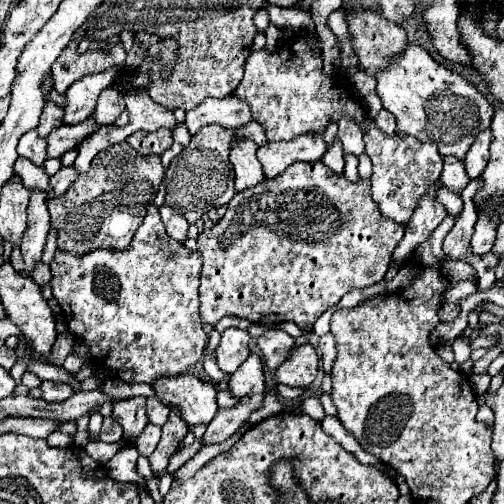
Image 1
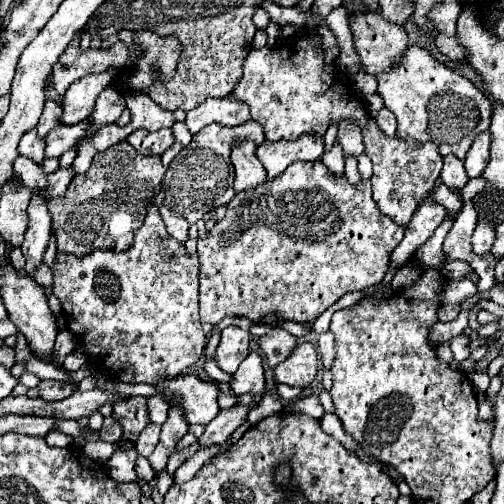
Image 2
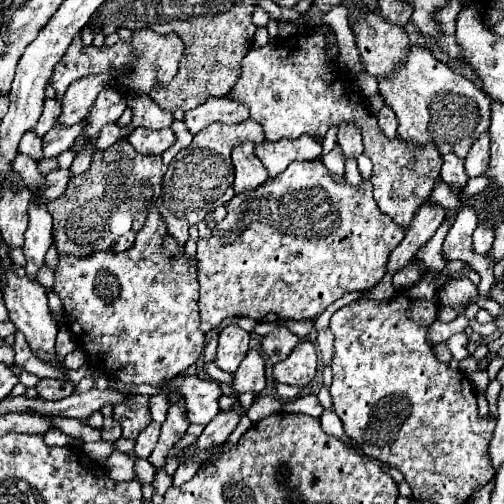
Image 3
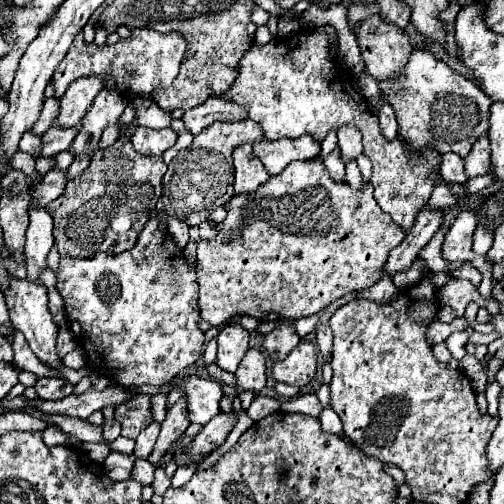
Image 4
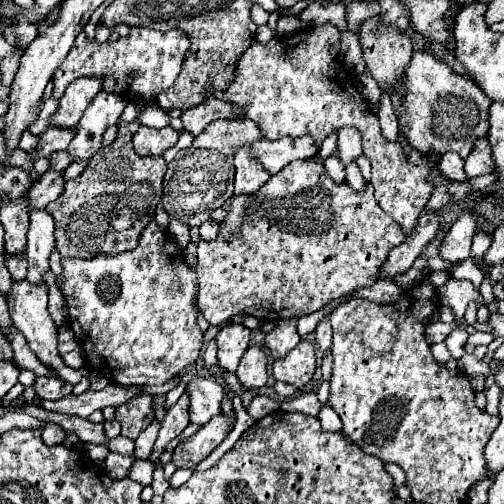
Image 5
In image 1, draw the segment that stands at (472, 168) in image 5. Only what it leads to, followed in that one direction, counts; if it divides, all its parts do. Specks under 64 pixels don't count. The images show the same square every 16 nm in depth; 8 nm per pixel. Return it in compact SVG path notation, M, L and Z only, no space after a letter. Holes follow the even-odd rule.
M492 130L480 132L480 136L476 136L472 148L466 154L466 172L470 178L478 178L480 172L484 172L486 164L488 164L488 148L492 142Z

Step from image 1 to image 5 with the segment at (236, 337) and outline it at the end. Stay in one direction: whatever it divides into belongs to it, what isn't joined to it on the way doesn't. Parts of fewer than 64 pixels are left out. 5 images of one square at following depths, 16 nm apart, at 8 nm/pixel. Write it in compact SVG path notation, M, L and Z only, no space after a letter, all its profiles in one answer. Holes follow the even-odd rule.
M224 324L216 336L218 342L218 366L226 372L236 372L244 352L248 350L250 330L242 324Z

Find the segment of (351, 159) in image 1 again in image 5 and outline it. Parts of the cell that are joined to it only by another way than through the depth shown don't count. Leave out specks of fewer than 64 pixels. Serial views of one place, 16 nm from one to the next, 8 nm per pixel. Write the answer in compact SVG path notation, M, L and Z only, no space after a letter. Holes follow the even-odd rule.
M350 162L350 164L346 166L346 182L348 182L352 188L356 188L356 190L362 190L362 188L364 188L366 182L364 182L364 178L362 178L356 162Z

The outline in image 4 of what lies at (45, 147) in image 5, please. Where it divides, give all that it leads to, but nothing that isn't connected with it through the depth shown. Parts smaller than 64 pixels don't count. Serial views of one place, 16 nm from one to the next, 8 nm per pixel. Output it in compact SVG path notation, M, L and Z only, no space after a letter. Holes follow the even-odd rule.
M80 124L72 126L72 128L60 128L60 126L52 126L44 136L42 136L42 156L44 158L52 158L64 150L70 148L72 140L76 138L76 132L80 132Z

